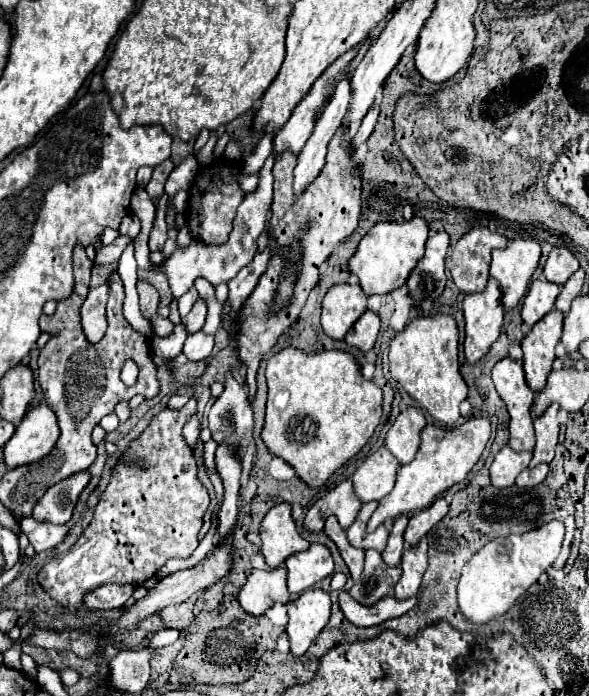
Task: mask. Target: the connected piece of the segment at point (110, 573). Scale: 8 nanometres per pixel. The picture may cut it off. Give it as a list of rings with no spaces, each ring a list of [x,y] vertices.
[[[190,398],[186,406],[180,410],[164,408],[158,412],[148,428],[130,442],[128,452],[136,452],[148,468],[136,468],[136,466],[124,466],[116,464],[112,470],[110,484],[100,496],[100,502],[94,510],[94,518],[88,524],[88,528],[82,532],[80,540],[66,550],[64,554],[52,558],[40,572],[38,572],[38,582],[40,586],[54,598],[58,604],[66,608],[80,610],[80,598],[88,590],[94,590],[96,586],[102,586],[104,582],[112,584],[136,584],[144,582],[152,576],[156,576],[158,568],[170,560],[170,558],[188,558],[196,546],[198,546],[198,532],[202,528],[202,518],[208,510],[210,498],[204,488],[204,484],[198,480],[198,464],[192,456],[192,450],[186,446],[182,438],[182,426],[184,422],[194,414],[196,410],[196,400]]]

